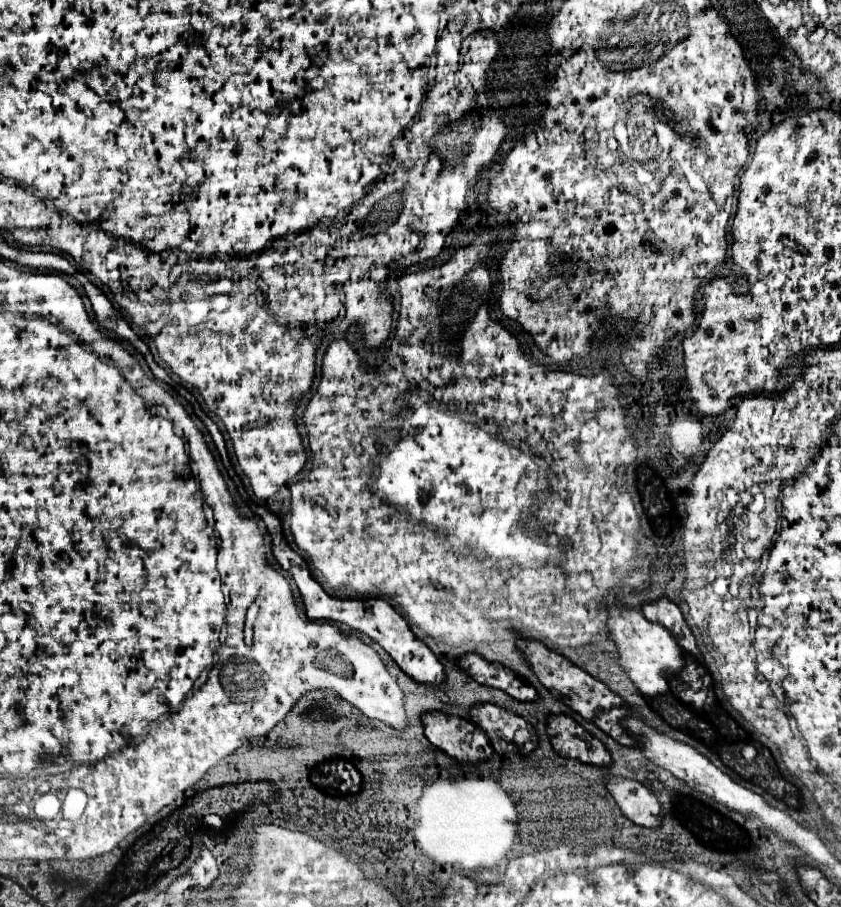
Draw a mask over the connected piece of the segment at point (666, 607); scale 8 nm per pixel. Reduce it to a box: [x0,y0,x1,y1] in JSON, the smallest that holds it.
[642,597,688,639]

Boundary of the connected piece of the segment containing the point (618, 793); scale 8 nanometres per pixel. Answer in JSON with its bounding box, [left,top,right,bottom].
[606,777,662,829]

